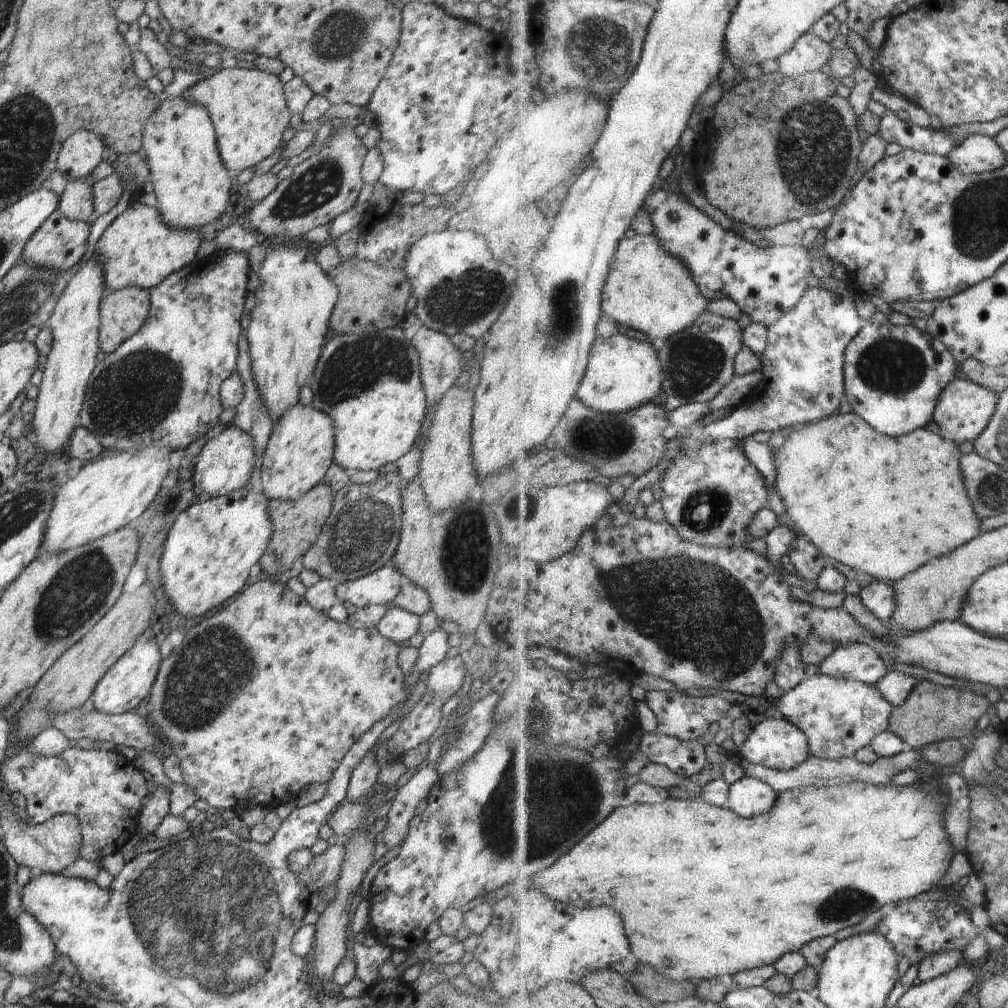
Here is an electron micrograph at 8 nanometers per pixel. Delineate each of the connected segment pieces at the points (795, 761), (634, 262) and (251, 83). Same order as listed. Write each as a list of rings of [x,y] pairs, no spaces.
[[[784,716],[782,718],[768,717],[758,724],[750,740],[743,746],[742,753],[742,757],[752,763],[763,764],[778,770],[796,770],[812,755],[809,735]]]
[[[637,233],[622,241],[606,285],[604,314],[624,326],[646,332],[652,339],[666,341],[688,330],[709,310],[711,300],[698,288],[692,272],[676,258],[656,233]]]
[[[251,65],[220,68],[212,76],[205,77],[190,86],[184,94],[188,104],[200,104],[208,110],[214,125],[218,152],[224,166],[237,175],[258,162],[283,144],[284,130],[290,127],[291,112],[279,77],[266,74]]]

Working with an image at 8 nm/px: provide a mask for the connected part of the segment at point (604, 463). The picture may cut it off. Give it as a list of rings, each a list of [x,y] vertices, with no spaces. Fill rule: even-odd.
[[[577,397],[553,432],[550,452],[566,452],[573,459],[584,460],[596,468],[596,473],[610,479],[618,479],[628,473],[642,476],[656,468],[664,456],[672,455],[668,449],[669,440],[664,437],[666,428],[672,423],[665,410],[663,401],[657,401],[630,412],[608,414],[588,406]]]

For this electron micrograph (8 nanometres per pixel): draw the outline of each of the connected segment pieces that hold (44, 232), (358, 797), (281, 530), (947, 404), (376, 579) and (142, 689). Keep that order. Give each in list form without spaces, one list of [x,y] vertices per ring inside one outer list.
[[[58,209],[38,227],[38,230],[24,246],[24,252],[19,262],[30,262],[42,268],[54,268],[60,272],[68,272],[74,264],[78,264],[86,254],[88,235],[93,222],[84,220],[70,220]]]
[[[376,750],[366,752],[366,756],[358,762],[358,766],[352,771],[346,800],[352,803],[364,801],[365,797],[374,790],[374,784],[378,780],[380,767],[376,762]]]
[[[320,482],[298,500],[292,502],[271,500],[268,502],[268,518],[272,524],[272,534],[270,534],[266,552],[259,560],[263,576],[277,579],[282,572],[290,570],[294,561],[304,556],[310,546],[316,542],[318,534],[332,510],[332,496],[330,496],[332,492],[333,490],[330,490],[328,484]]]
[[[955,378],[946,388],[938,403],[935,413],[935,422],[941,427],[941,436],[956,442],[972,442],[978,440],[989,428],[997,413],[1000,395],[997,391],[990,390],[972,379]]]
[[[390,565],[362,578],[339,583],[336,586],[338,603],[350,603],[356,608],[372,605],[391,606],[402,590],[405,577]]]
[[[146,639],[146,642],[137,643],[120,657],[120,660],[110,667],[93,692],[94,708],[102,714],[122,714],[137,708],[138,704],[150,694],[155,681],[162,656],[158,650],[158,644],[154,640]]]

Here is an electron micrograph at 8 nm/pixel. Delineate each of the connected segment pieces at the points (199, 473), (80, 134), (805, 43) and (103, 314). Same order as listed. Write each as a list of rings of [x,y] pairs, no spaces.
[[[232,425],[224,429],[219,436],[207,440],[200,454],[197,455],[198,462],[192,468],[192,488],[194,494],[201,499],[218,498],[246,487],[256,464],[254,440]]]
[[[76,131],[62,143],[56,169],[68,180],[85,179],[100,164],[104,143],[93,132]]]
[[[813,31],[802,36],[794,50],[782,56],[779,62],[782,71],[791,77],[797,77],[804,73],[827,70],[830,60],[832,44],[828,44]]]
[[[126,286],[115,291],[107,291],[100,302],[99,348],[110,354],[127,338],[136,334],[150,312],[149,289],[140,286]]]

